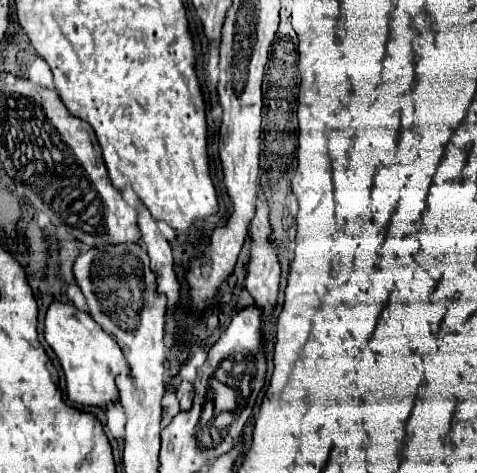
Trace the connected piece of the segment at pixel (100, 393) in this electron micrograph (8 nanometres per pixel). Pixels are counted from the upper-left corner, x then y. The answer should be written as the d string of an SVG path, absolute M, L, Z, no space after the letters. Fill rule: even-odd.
M53 302L45 314L45 340L57 354L65 378L69 400L83 406L105 406L117 398L115 376L129 372L119 344L75 304Z

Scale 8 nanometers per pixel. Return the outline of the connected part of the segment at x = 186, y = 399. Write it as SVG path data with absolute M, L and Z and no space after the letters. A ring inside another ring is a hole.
M183 380L183 382L177 386L175 394L177 394L177 400L179 400L181 410L189 410L189 408L191 408L191 402L193 402L193 386L191 386L191 382Z

